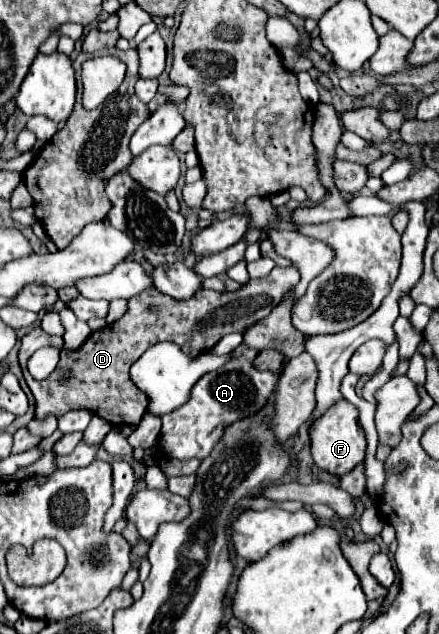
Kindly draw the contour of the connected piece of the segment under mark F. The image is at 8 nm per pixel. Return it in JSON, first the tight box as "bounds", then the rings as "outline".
{"bounds":[308,400,366,476],"outline":[[[338,400],[338,404],[334,404],[334,408],[330,408],[330,412],[326,412],[326,416],[322,416],[322,420],[318,420],[318,424],[308,430],[308,434],[312,458],[316,466],[328,474],[342,476],[364,460],[366,436],[358,420],[358,408],[348,400]]]}

